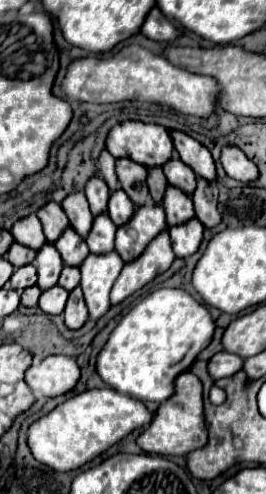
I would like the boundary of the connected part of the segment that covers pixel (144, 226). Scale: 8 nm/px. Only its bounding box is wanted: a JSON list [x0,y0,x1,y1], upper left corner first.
[115,204,167,262]

